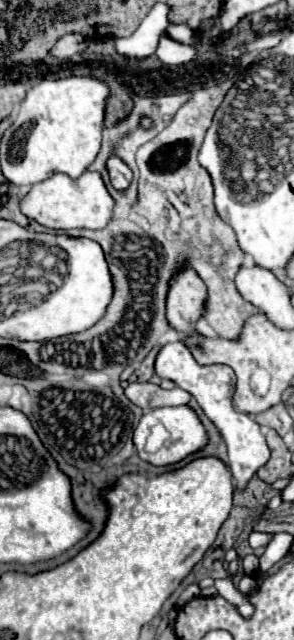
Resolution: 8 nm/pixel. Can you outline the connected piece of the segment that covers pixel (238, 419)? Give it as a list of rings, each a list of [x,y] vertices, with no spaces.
[[[169,342],[161,348],[155,360],[155,372],[161,378],[173,380],[179,388],[187,390],[203,408],[205,416],[221,430],[223,440],[227,444],[227,464],[231,468],[231,474],[235,478],[235,486],[243,488],[247,480],[269,460],[269,448],[265,442],[265,436],[261,434],[259,424],[233,408],[233,392],[235,392],[235,372],[225,364],[209,364],[201,366],[193,358],[191,350],[183,342]]]

